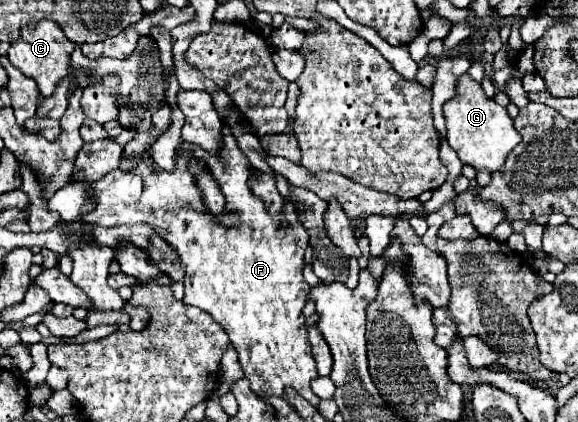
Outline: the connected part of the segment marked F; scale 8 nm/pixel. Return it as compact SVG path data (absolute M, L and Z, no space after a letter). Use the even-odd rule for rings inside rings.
M225 124L221 130L221 150L219 154L209 154L205 150L201 150L199 146L193 146L189 142L181 142L175 150L175 168L173 172L167 172L163 168L159 168L155 162L153 164L139 164L137 168L145 168L145 172L135 170L135 174L145 176L143 182L143 192L141 196L133 198L133 172L121 172L121 170L113 170L109 172L105 178L101 178L99 182L89 184L79 184L73 182L65 188L61 188L49 202L47 208L55 210L61 214L61 218L65 222L75 222L75 220L83 220L87 224L97 224L97 226L129 226L129 224L137 224L137 222L145 222L149 224L175 252L179 252L181 262L185 264L185 298L183 302L189 306L197 306L205 312L209 312L229 334L231 344L237 348L239 352L239 364L245 372L245 378L251 382L251 390L259 396L281 396L285 386L291 386L293 390L297 390L305 400L309 400L311 404L317 404L319 398L311 392L311 380L317 378L317 366L313 360L311 347L307 342L307 328L305 328L305 316L301 314L305 302L307 302L307 284L303 284L303 252L307 248L307 230L303 228L303 224L297 218L297 208L293 202L285 200L283 208L281 208L281 216L283 222L287 224L287 228L281 228L281 220L273 218L267 210L261 198L257 198L253 194L253 190L249 188L249 180L253 178L253 168L249 164L249 160L245 158L245 154L241 152L241 148L237 146L237 140L231 132L231 128ZM191 160L199 160L205 164L205 168L211 172L213 180L217 180L221 192L225 194L225 214L219 214L213 218L213 214L209 214L209 210L203 206L201 200L201 188L195 182L195 176L189 172L189 162ZM95 194L97 196L97 208L89 214L81 214L81 206L85 204L85 200Z

